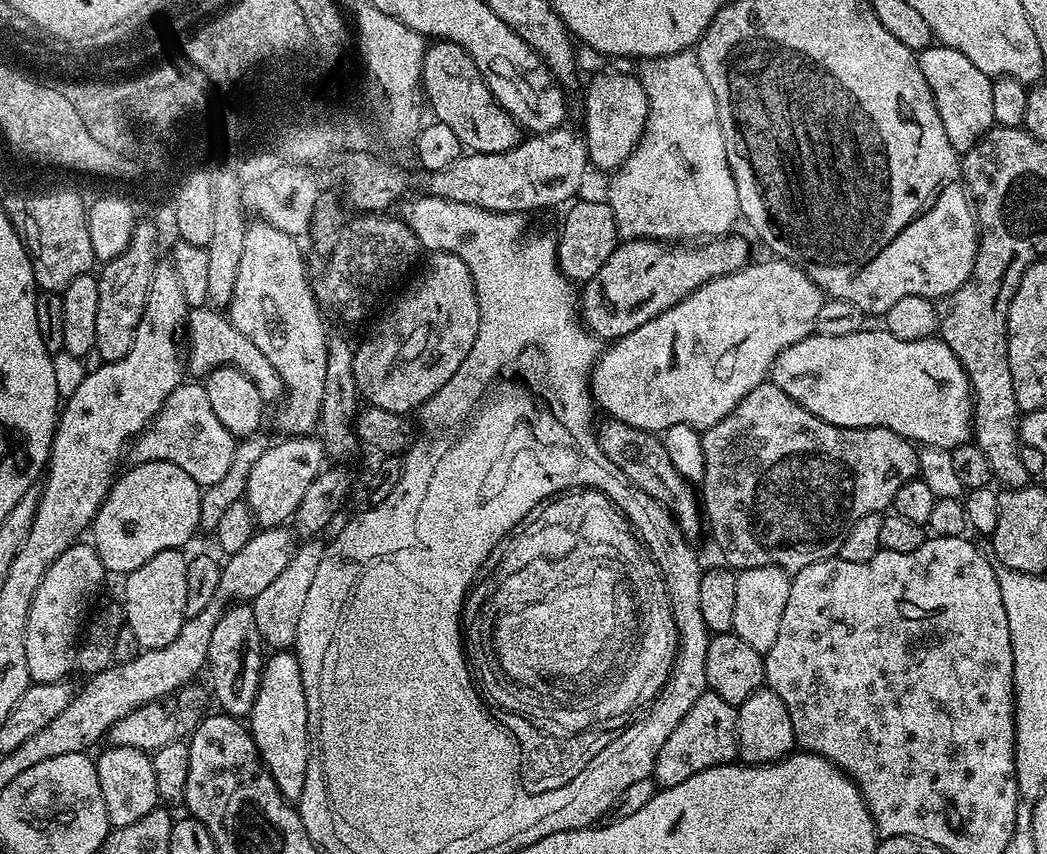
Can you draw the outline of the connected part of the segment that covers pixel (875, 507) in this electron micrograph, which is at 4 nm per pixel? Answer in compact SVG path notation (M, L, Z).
M771 382L759 384L722 422L703 429L702 432L702 454L705 458L704 479L704 500L702 496L702 512L706 517L706 528L712 531L720 552L724 555L723 563L733 570L746 568L761 568L762 566L774 566L783 572L795 574L810 566L814 562L833 559L839 553L842 542L854 522L871 512L883 513L891 505L894 494L906 486L906 482L917 479L920 470L920 457L912 441L904 440L898 434L894 434L885 428L839 428L833 424L822 422L814 414L796 404L778 386Z

